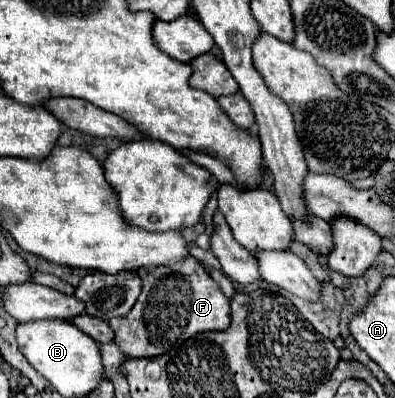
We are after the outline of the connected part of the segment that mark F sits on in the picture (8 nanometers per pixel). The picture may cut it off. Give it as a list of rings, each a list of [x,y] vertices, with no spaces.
[[[194,256],[170,266],[142,266],[136,272],[142,278],[140,298],[128,316],[110,320],[114,344],[124,358],[154,358],[168,352],[172,340],[188,340],[198,332],[226,330],[230,326],[230,300]]]

